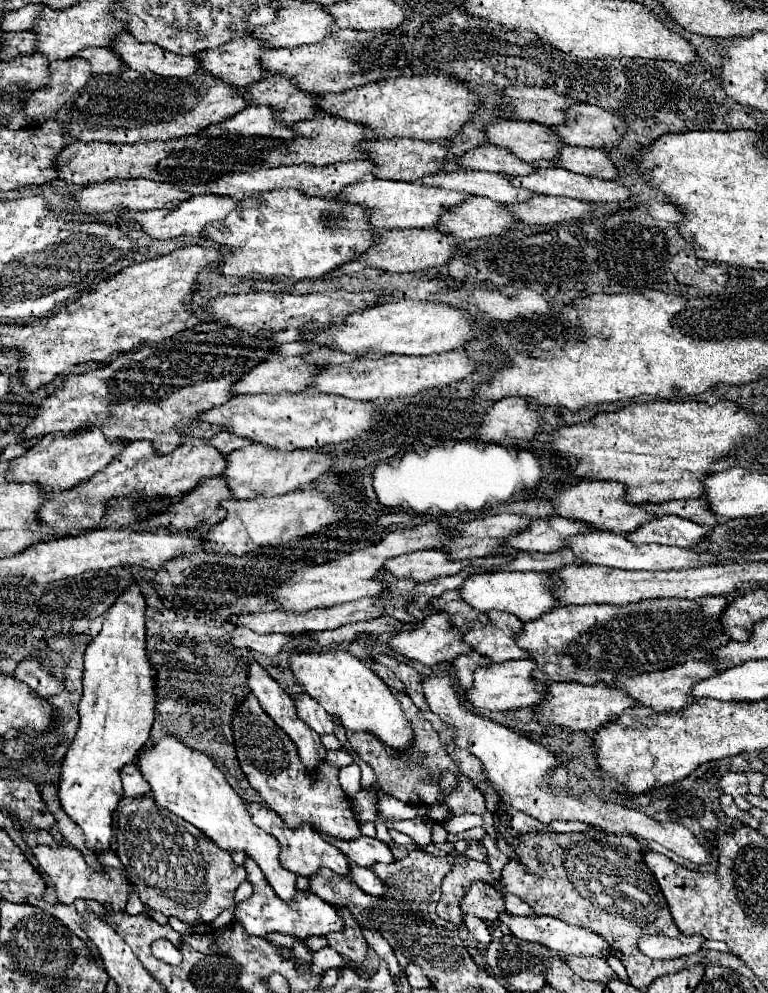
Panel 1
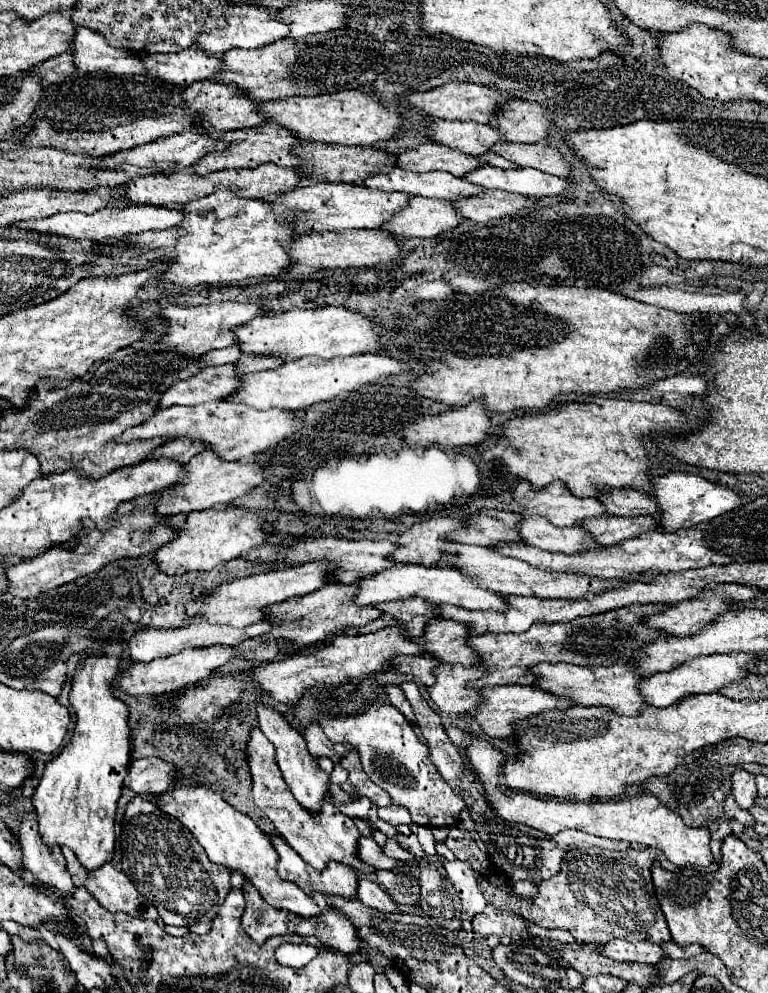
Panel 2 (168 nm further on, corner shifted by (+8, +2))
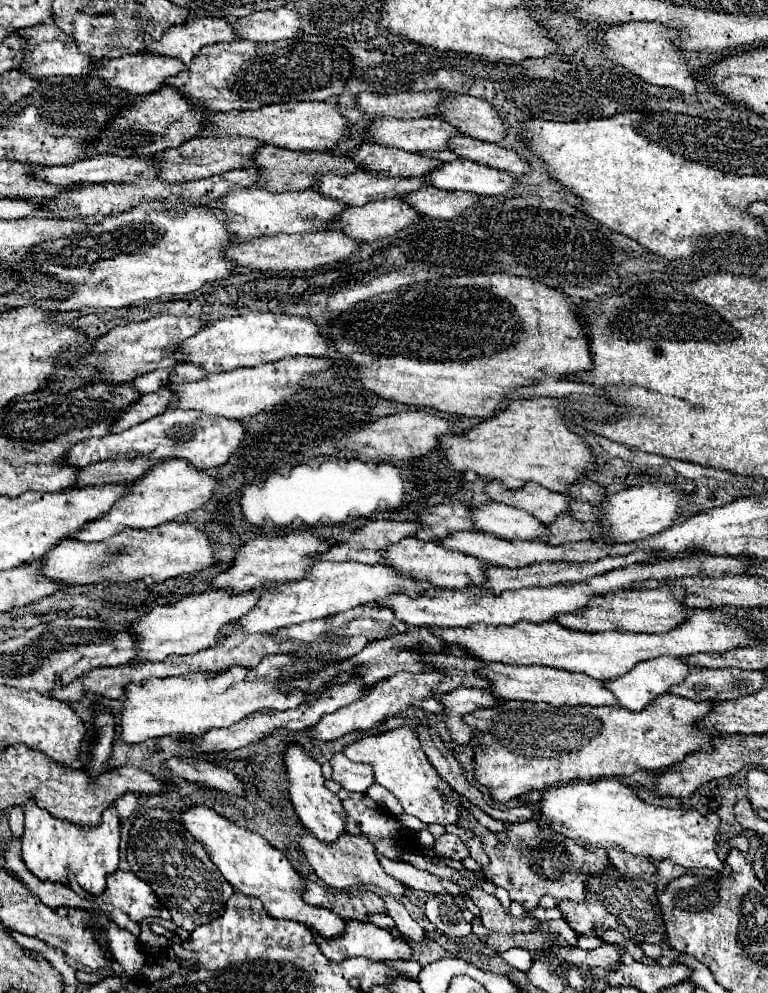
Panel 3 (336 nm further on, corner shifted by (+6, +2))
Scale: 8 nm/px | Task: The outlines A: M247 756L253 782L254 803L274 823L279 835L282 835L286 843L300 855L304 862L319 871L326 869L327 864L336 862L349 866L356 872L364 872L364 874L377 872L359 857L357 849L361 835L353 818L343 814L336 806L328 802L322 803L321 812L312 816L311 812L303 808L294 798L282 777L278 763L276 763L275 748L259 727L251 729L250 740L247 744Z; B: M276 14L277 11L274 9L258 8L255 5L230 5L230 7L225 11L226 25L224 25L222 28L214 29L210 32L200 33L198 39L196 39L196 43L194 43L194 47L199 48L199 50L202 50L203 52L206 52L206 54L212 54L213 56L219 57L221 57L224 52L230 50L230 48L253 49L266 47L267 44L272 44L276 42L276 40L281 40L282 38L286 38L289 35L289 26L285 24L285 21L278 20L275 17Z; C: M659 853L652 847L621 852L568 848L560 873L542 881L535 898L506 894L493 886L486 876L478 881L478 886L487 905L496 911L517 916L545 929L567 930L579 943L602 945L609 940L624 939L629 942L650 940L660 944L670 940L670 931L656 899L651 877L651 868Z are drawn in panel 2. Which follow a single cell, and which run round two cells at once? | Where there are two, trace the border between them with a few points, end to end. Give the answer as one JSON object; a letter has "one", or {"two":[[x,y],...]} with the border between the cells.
{"A":"one","B":"one","C":"one"}

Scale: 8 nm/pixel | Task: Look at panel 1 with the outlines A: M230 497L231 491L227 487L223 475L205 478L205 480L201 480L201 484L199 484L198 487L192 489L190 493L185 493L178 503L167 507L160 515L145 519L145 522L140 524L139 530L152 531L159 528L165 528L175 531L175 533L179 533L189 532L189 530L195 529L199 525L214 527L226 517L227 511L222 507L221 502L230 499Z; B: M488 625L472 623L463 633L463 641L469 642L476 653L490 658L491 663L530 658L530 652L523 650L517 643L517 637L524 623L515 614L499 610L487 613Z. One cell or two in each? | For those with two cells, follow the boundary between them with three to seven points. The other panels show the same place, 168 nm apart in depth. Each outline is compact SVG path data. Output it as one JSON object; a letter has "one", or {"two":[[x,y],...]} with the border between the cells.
{"A":"one","B":"one"}

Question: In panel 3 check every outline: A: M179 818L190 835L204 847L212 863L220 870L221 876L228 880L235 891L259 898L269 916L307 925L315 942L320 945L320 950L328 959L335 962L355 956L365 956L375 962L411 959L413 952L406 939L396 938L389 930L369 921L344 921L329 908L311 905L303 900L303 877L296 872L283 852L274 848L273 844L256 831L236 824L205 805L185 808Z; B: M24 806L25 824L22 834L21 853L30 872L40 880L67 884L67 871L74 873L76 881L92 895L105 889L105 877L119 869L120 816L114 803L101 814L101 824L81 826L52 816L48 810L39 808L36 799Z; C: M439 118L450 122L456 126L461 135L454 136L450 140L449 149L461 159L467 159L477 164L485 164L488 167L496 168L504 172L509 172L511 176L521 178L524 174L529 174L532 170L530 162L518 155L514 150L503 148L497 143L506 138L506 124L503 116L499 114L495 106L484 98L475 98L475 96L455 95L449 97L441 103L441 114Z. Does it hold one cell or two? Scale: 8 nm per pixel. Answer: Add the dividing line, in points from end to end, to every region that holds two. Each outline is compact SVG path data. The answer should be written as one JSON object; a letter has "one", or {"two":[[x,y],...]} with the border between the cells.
{"A":{"two":[[345,921],[343,929],[332,937],[325,937],[309,927]]},"B":"one","C":{"two":[[461,135],[466,134],[476,139],[496,143]]}}

